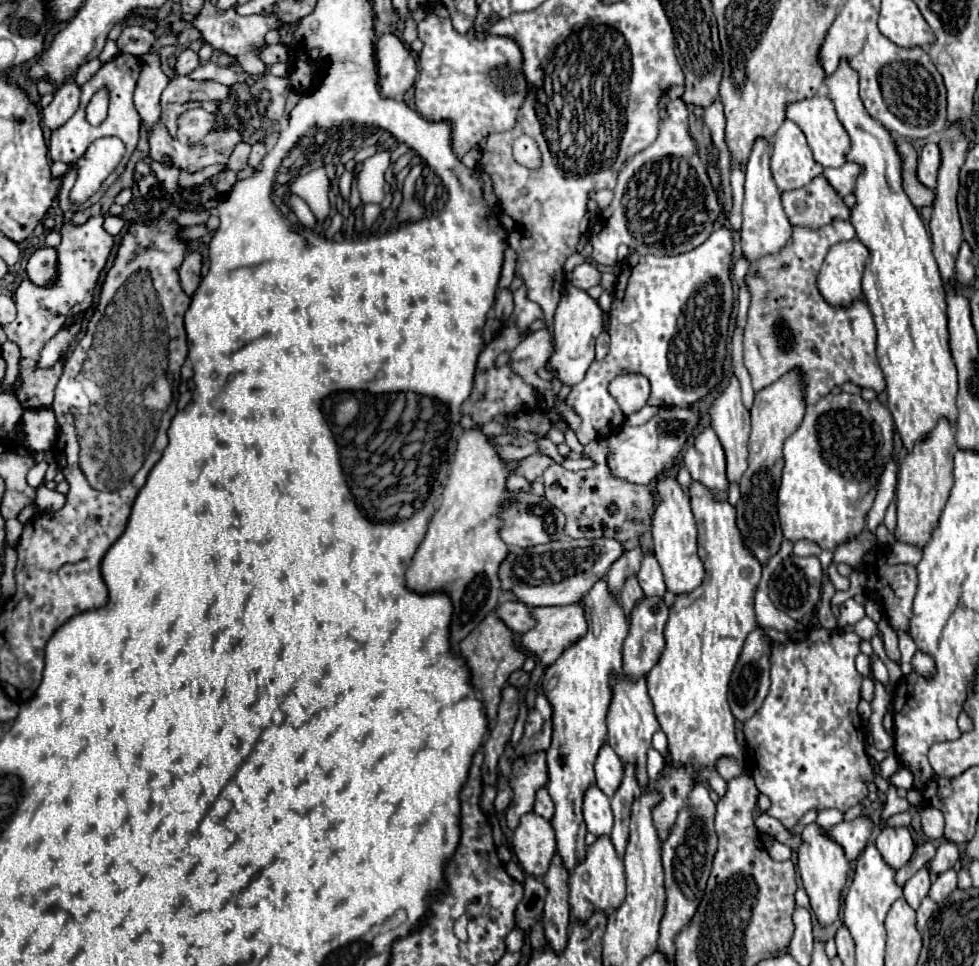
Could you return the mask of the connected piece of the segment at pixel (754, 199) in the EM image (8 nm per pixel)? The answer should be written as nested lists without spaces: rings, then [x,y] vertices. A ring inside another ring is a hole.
[[[758,138],[754,142],[752,154],[746,162],[746,184],[744,184],[744,206],[742,206],[742,252],[746,258],[758,260],[760,256],[766,256],[768,252],[778,252],[788,240],[792,238],[792,224],[788,222],[782,204],[780,204],[780,192],[776,188],[776,182],[770,174],[770,142],[766,138]]]

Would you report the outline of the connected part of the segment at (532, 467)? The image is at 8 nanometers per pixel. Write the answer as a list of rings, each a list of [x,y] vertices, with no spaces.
[[[539,453],[520,460],[515,473],[523,475],[532,483],[536,477],[542,475],[544,470],[553,463],[554,461],[550,457]]]

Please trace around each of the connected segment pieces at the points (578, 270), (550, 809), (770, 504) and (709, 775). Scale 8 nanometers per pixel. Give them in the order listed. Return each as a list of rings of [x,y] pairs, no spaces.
[[[588,262],[578,264],[572,272],[572,286],[580,288],[580,290],[588,290],[592,286],[600,284],[600,270]]]
[[[540,788],[536,792],[536,804],[534,804],[534,812],[544,816],[546,820],[550,820],[554,816],[554,802],[552,798],[548,796],[548,790],[546,788]]]
[[[796,372],[792,376],[784,376],[776,384],[760,390],[754,396],[752,406],[752,432],[750,432],[750,458],[748,470],[740,480],[740,500],[736,504],[738,510],[738,530],[742,534],[744,546],[752,552],[752,556],[766,566],[768,560],[778,554],[782,544],[782,528],[778,522],[778,508],[776,508],[776,492],[780,486],[780,468],[784,466],[782,446],[792,432],[800,426],[804,418],[804,400],[800,400],[800,380],[796,380]]]
[[[702,768],[698,774],[700,774],[700,778],[704,778],[704,780],[710,784],[712,790],[716,790],[720,796],[724,796],[724,792],[726,792],[726,780],[724,780],[716,770]]]

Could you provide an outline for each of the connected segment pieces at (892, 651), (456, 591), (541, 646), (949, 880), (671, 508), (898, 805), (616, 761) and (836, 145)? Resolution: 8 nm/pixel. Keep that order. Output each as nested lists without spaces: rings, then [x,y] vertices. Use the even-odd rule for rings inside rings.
[[[882,618],[880,626],[878,626],[884,634],[884,648],[886,648],[886,654],[894,660],[894,662],[900,662],[900,650],[898,650],[898,638],[894,634],[894,630],[886,624],[886,620]]]
[[[468,430],[462,434],[458,442],[458,450],[454,454],[454,462],[450,466],[450,474],[444,488],[444,500],[440,508],[430,518],[426,536],[412,558],[412,564],[406,570],[406,586],[416,594],[434,594],[444,592],[452,600],[452,620],[450,620],[450,644],[456,648],[498,604],[500,598],[500,580],[496,576],[500,560],[508,554],[508,546],[500,540],[496,528],[500,528],[500,520],[496,520],[496,508],[508,500],[510,492],[506,490],[506,478],[516,462],[506,464],[498,458],[496,446],[488,442],[484,434],[478,430]]]
[[[578,604],[550,606],[550,608],[532,608],[530,616],[536,620],[536,626],[532,630],[528,630],[526,634],[522,634],[520,646],[526,652],[530,652],[544,666],[556,662],[560,652],[564,648],[568,648],[568,644],[572,644],[572,640],[578,640],[586,632],[586,628],[584,628],[584,612],[580,612]]]
[[[946,870],[934,878],[930,888],[930,898],[940,904],[948,898],[952,890],[956,890],[956,870]]]
[[[666,472],[656,482],[656,508],[652,516],[652,538],[654,538],[654,554],[664,572],[664,582],[670,592],[688,592],[688,588],[696,588],[704,578],[704,566],[696,556],[696,522],[692,520],[692,510],[688,504],[688,496],[678,484],[672,472]]]
[[[890,785],[881,817],[883,819],[888,819],[894,814],[907,812],[910,808],[911,804],[907,802],[905,798],[900,798],[897,795],[896,787]]]
[[[606,742],[596,758],[594,764],[596,770],[596,784],[606,796],[612,796],[616,792],[616,784],[620,784],[620,758],[612,750],[612,746]]]
[[[814,96],[810,100],[806,98],[800,102],[790,102],[786,106],[786,118],[794,120],[800,126],[800,130],[806,134],[808,146],[818,164],[822,164],[824,168],[828,166],[836,168],[846,162],[844,152],[848,152],[848,134],[844,132],[844,126],[840,124],[836,110],[832,108],[832,100],[828,100],[828,96]]]

